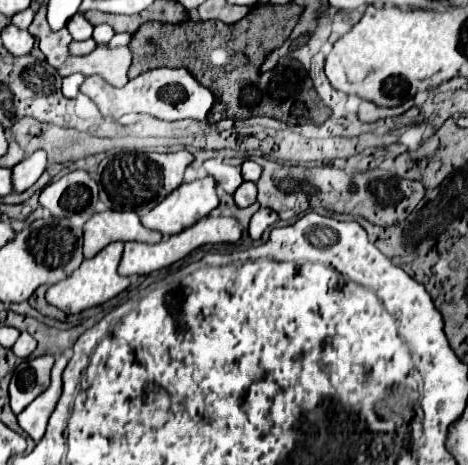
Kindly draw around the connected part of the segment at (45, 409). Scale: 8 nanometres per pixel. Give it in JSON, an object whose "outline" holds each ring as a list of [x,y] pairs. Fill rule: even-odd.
{"outline":[[[61,356],[61,358],[55,362],[55,366],[53,366],[53,370],[51,370],[51,384],[49,384],[49,388],[47,388],[41,396],[37,396],[37,398],[17,416],[19,426],[21,426],[35,442],[39,442],[39,440],[43,438],[47,420],[49,420],[51,412],[55,410],[55,404],[57,404],[57,400],[59,400],[59,396],[61,396],[61,372],[63,372],[63,368],[67,366],[67,360],[69,360],[67,356]]]}

